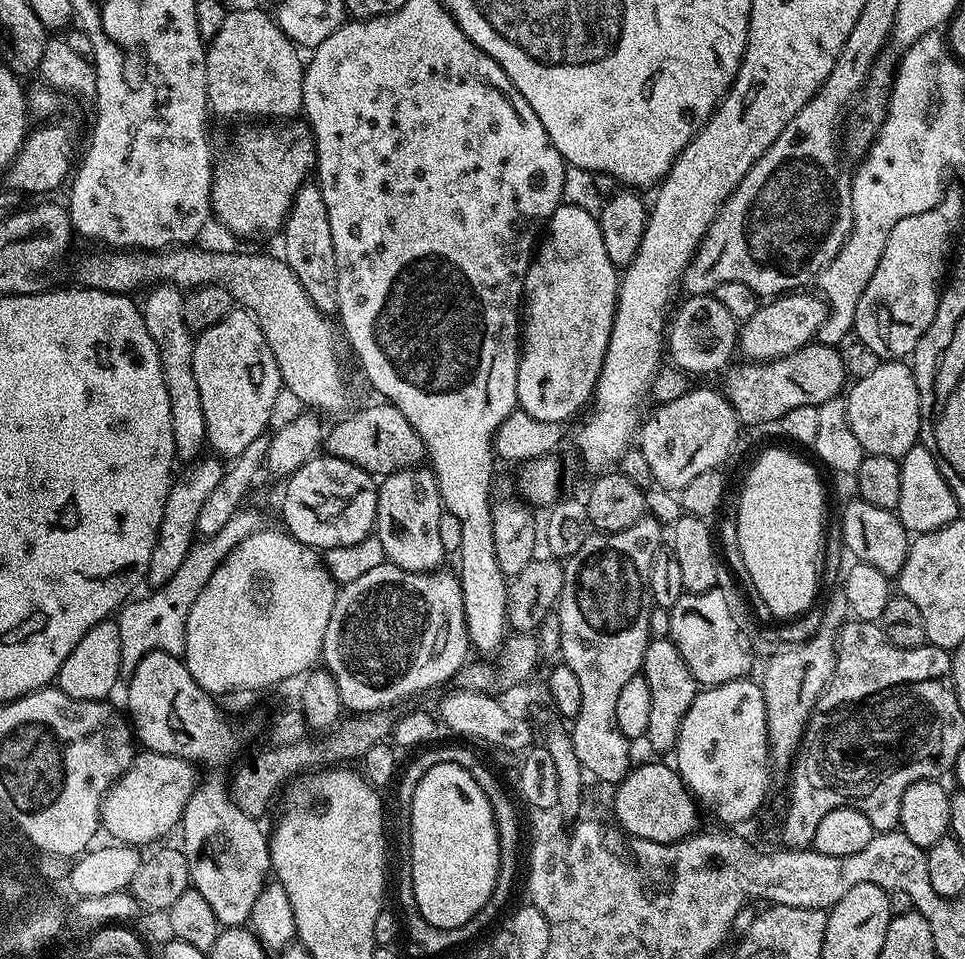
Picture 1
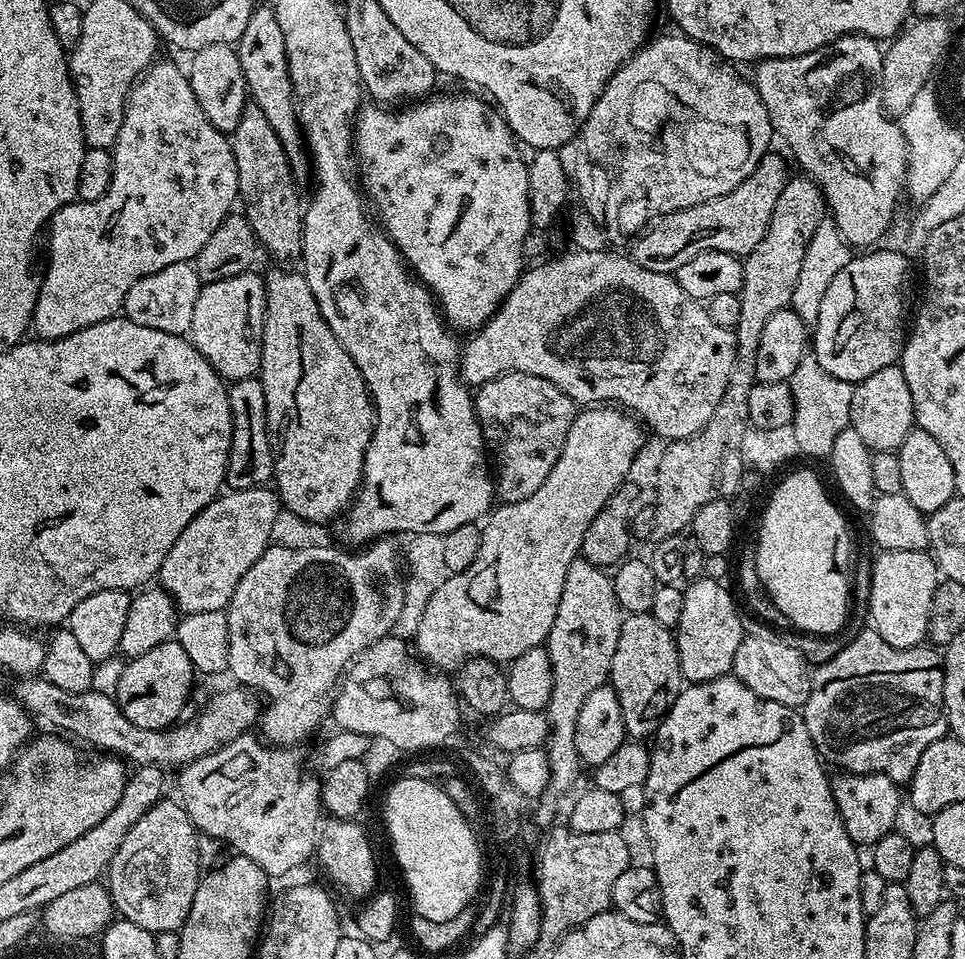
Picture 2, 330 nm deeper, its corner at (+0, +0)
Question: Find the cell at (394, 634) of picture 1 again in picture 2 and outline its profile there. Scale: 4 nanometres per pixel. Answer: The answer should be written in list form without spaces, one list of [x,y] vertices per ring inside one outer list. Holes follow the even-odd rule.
[[[252,734],[239,736],[234,742],[222,745],[218,750],[214,750],[210,754],[206,754],[202,758],[198,758],[194,762],[185,764],[179,769],[180,776],[180,796],[179,803],[184,805],[184,809],[188,811],[188,816],[192,819],[192,823],[205,837],[213,836],[216,840],[225,840],[233,849],[233,853],[250,858],[254,862],[258,862],[258,866],[262,866],[262,870],[270,878],[276,876],[284,876],[287,872],[292,872],[295,868],[300,868],[308,859],[313,859],[314,853],[317,851],[318,829],[322,824],[322,784],[319,779],[311,771],[304,772],[304,764],[306,768],[306,760],[300,757],[301,749],[296,746],[273,746],[271,743],[265,742],[263,739],[255,740]]]

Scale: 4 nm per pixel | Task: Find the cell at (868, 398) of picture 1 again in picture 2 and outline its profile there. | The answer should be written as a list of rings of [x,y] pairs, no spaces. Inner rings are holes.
[[[899,363],[878,370],[878,374],[870,374],[852,389],[850,402],[850,427],[858,430],[862,442],[873,452],[894,452],[906,442],[906,434],[914,427],[912,419],[912,399],[910,386],[906,386],[906,374],[902,374]]]

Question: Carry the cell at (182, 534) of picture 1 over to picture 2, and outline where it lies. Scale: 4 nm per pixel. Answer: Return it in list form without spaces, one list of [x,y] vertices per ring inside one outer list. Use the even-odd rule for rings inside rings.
[[[257,377],[233,381],[229,385],[232,416],[231,450],[228,455],[226,482],[233,489],[265,485],[273,479],[272,444],[269,441],[265,410],[265,390]]]

